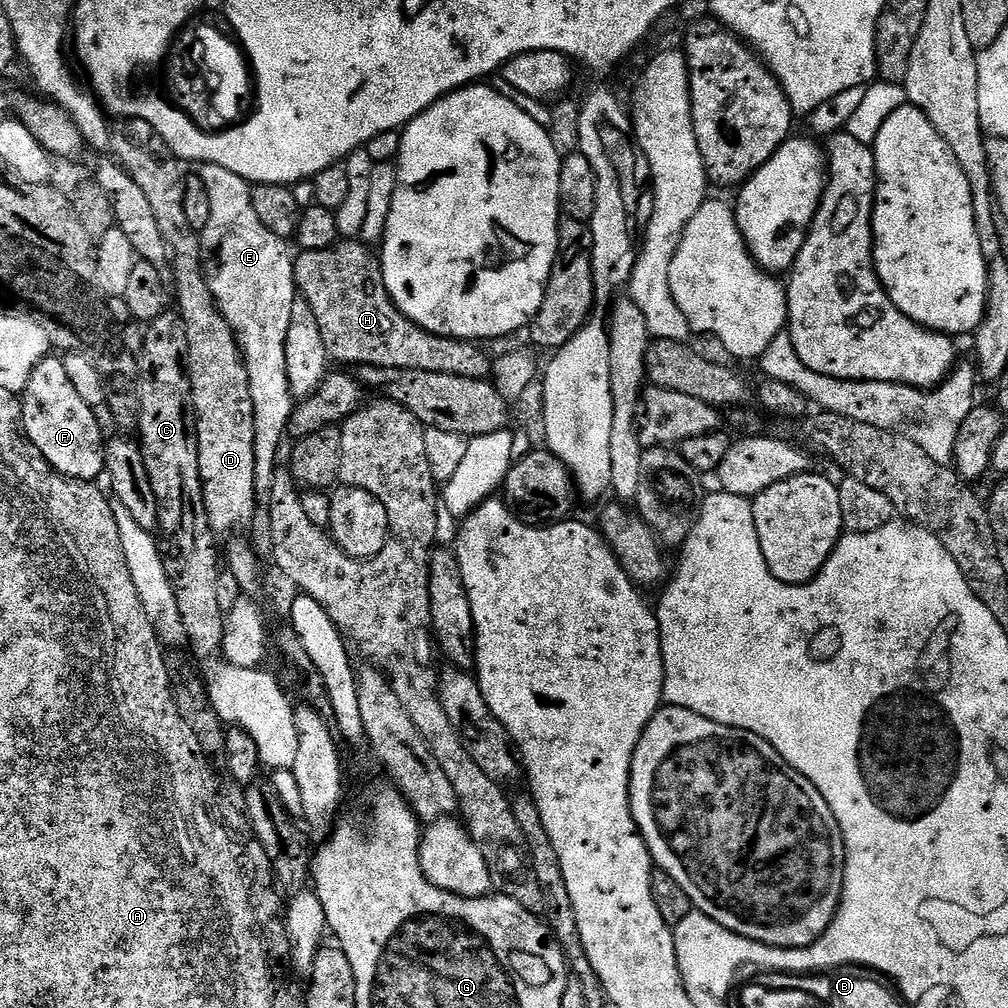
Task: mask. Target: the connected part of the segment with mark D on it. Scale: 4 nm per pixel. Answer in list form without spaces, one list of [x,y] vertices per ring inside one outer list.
[[[120,134],[113,135],[110,145],[111,151],[114,153],[115,159],[118,161],[121,168],[130,174],[130,178],[134,178],[134,182],[138,182],[142,194],[146,194],[146,198],[150,201],[150,206],[154,210],[154,218],[158,222],[158,231],[162,234],[162,242],[166,242],[170,260],[170,273],[172,272],[172,280],[176,283],[176,298],[180,302],[178,311],[183,320],[186,321],[186,330],[188,331],[188,362],[186,371],[188,381],[192,384],[192,410],[196,414],[196,437],[198,438],[198,466],[200,467],[200,477],[204,483],[204,505],[206,506],[206,514],[213,532],[217,534],[239,533],[244,528],[247,529],[252,523],[252,519],[256,516],[258,507],[258,497],[256,495],[256,447],[254,446],[254,402],[250,398],[250,386],[248,385],[248,371],[244,365],[244,355],[240,352],[240,343],[236,340],[236,333],[233,332],[230,322],[226,322],[226,318],[220,313],[220,307],[216,305],[214,294],[208,285],[208,279],[204,277],[204,269],[200,262],[200,237],[190,226],[190,222],[186,219],[186,210],[184,206],[184,182],[186,172],[183,172],[181,161],[175,158],[167,158],[163,160],[160,156],[155,156],[148,148],[143,148],[140,144],[135,144],[132,140],[127,140],[126,137]]]

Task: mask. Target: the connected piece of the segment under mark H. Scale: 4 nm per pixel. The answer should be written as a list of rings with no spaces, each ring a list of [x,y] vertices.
[[[345,239],[343,242],[337,242],[333,248],[326,250],[310,250],[309,252],[300,252],[295,257],[296,266],[296,290],[297,293],[306,301],[310,302],[310,310],[314,310],[314,318],[318,318],[318,330],[322,330],[322,342],[326,346],[329,357],[333,361],[341,360],[344,364],[352,364],[351,366],[359,366],[369,364],[370,366],[382,366],[383,368],[397,368],[398,370],[430,370],[431,372],[441,372],[442,374],[458,374],[462,378],[474,378],[482,380],[491,377],[493,357],[490,358],[483,352],[479,343],[471,340],[451,340],[449,336],[436,336],[432,332],[427,332],[418,327],[414,322],[410,322],[410,318],[406,318],[396,309],[396,303],[390,298],[390,294],[386,290],[386,282],[384,281],[384,269],[381,261],[378,259],[371,247],[363,242],[357,242],[355,239]]]

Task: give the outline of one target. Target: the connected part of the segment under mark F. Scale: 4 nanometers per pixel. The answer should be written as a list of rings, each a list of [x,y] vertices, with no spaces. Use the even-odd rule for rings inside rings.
[[[50,354],[34,370],[30,382],[24,387],[22,393],[24,405],[23,435],[29,444],[36,447],[40,459],[46,461],[55,472],[61,472],[69,480],[99,481],[105,475],[104,450],[106,435],[100,429],[100,420],[97,409],[86,406],[82,398],[75,392],[70,377],[66,374],[66,366],[59,355]]]

